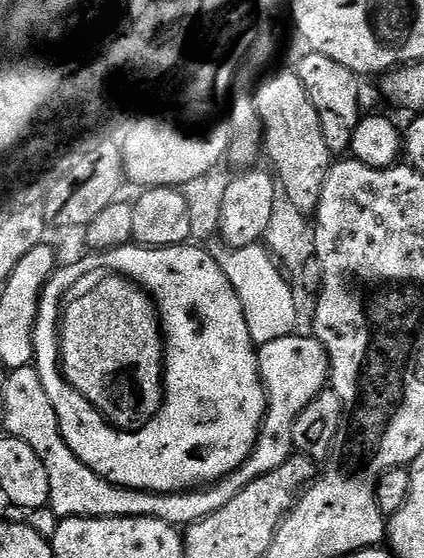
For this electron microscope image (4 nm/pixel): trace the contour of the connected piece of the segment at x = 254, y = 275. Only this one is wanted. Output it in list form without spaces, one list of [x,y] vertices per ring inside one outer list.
[[[261,243],[222,250],[222,253],[217,253],[216,259],[228,282],[232,282],[236,298],[240,298],[244,322],[248,322],[248,334],[253,344],[261,346],[276,342],[276,338],[284,338],[295,331],[298,304],[294,301],[294,292],[285,280],[287,277],[276,265],[275,259]]]

